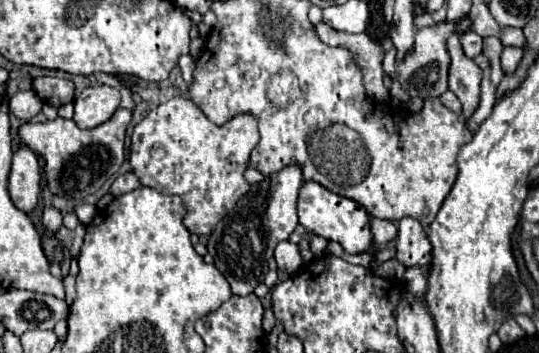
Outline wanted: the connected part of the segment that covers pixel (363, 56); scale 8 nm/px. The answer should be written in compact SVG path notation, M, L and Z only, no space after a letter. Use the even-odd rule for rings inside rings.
M324 21L316 25L318 37L330 45L330 47L346 47L354 53L354 63L360 67L364 77L364 87L368 97L372 97L378 103L386 103L386 89L382 83L384 69L384 47L374 41L368 33L338 33L336 29L330 29Z

